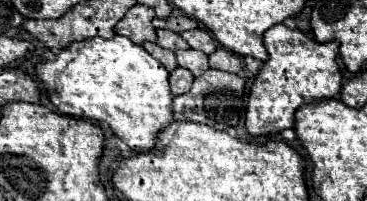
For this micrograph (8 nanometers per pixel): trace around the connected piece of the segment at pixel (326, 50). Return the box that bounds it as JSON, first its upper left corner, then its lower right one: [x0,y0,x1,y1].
[246,25,342,137]

